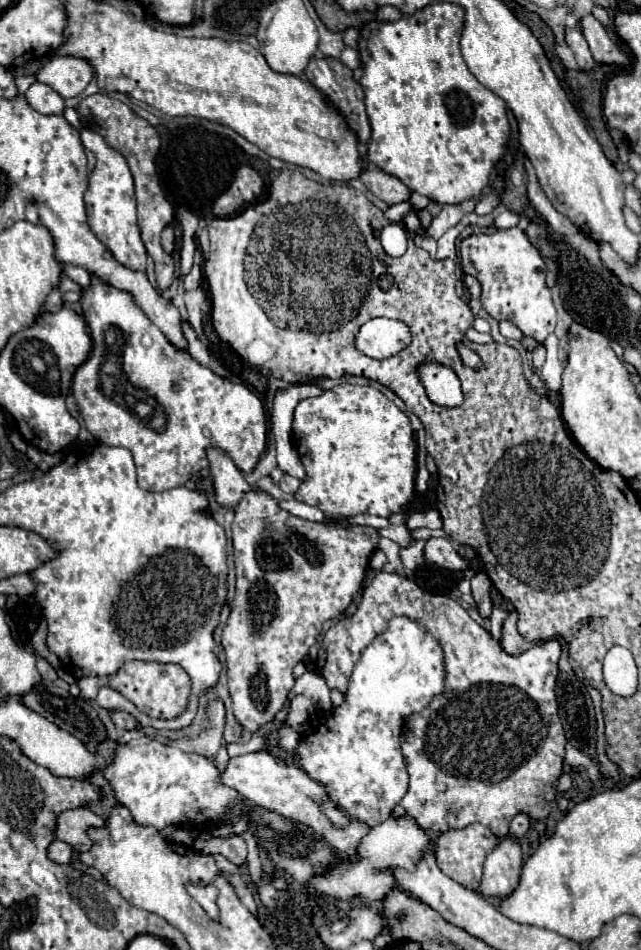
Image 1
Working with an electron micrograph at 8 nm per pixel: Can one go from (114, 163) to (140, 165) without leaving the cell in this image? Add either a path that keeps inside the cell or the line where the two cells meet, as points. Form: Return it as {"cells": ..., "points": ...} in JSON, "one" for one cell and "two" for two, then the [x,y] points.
{"cells":"two","points":[[84,128],[98,133],[111,149],[118,151],[126,159],[133,176],[137,204],[137,227],[139,228],[144,245]]}

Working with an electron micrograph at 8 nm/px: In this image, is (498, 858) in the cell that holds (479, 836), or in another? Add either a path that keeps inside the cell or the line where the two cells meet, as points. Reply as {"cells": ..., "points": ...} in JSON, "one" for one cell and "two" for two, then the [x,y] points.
{"cells":"two","points":[[476,891],[482,881],[487,855],[499,844],[500,838]]}

